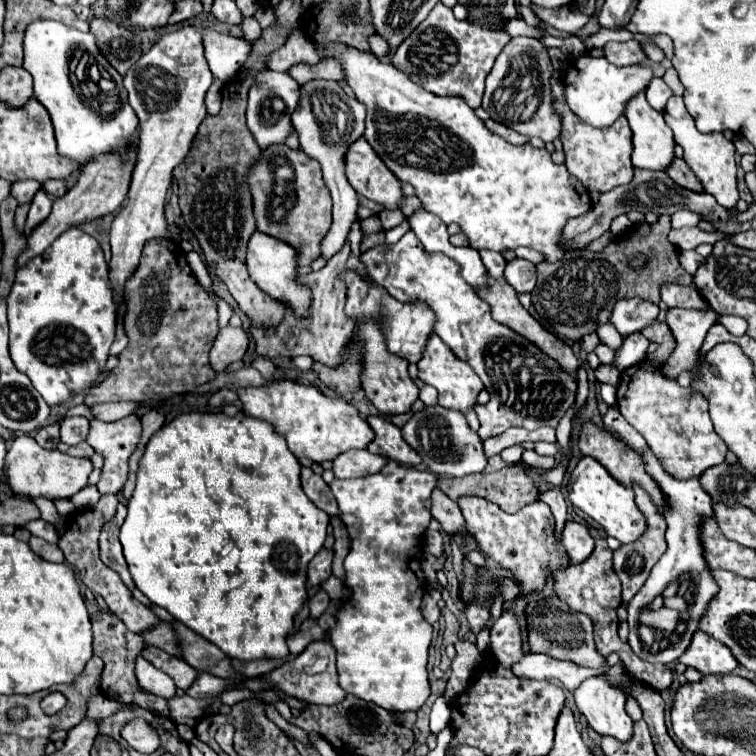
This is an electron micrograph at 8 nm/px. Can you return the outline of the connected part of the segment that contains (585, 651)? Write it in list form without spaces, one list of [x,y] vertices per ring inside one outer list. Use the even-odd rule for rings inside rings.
[[[548,597],[544,601],[532,601],[526,605],[526,627],[528,627],[528,645],[530,653],[544,653],[560,661],[572,661],[582,667],[600,667],[606,663],[598,655],[592,639],[592,619],[580,611],[570,609],[558,597]]]

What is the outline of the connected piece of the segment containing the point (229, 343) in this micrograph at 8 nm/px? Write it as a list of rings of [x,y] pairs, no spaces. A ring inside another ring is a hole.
[[[226,325],[220,329],[212,351],[210,351],[210,363],[216,373],[226,369],[232,361],[242,359],[248,349],[248,333],[242,327],[232,327]]]

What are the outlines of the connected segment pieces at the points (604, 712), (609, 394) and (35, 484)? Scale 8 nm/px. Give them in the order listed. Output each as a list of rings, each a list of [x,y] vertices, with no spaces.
[[[606,675],[588,677],[574,693],[574,701],[580,713],[586,715],[588,725],[598,735],[608,735],[620,743],[632,739],[634,721],[626,713],[624,693],[608,683]]]
[[[602,383],[599,387],[600,396],[602,400],[609,406],[613,406],[616,403],[617,389],[609,384]]]
[[[30,435],[16,437],[6,453],[6,477],[16,497],[30,497],[30,499],[46,497],[50,501],[70,499],[74,493],[86,487],[90,473],[92,473],[90,459],[70,457],[66,453],[60,453],[58,449],[54,451],[44,449]]]

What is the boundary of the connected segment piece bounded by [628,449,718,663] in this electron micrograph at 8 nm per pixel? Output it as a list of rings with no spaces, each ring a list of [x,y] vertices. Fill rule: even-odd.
[[[650,449],[642,451],[640,453],[642,459],[644,459],[644,469],[646,473],[654,479],[654,483],[658,485],[658,489],[662,491],[664,495],[664,517],[666,517],[666,523],[668,523],[668,529],[666,529],[666,541],[668,541],[668,549],[666,553],[660,557],[660,561],[654,565],[648,581],[644,583],[644,587],[636,593],[636,597],[628,603],[628,625],[630,625],[630,635],[628,635],[628,645],[632,647],[632,651],[644,659],[644,661],[650,661],[650,663],[674,663],[678,661],[678,657],[688,649],[690,641],[692,641],[692,635],[698,631],[698,623],[700,619],[704,617],[706,613],[706,607],[708,603],[714,599],[714,595],[718,593],[718,585],[714,581],[714,577],[710,575],[710,569],[708,569],[708,563],[704,559],[704,547],[702,547],[702,539],[700,539],[700,527],[704,523],[704,519],[712,517],[714,511],[712,511],[712,497],[704,491],[704,487],[700,485],[698,479],[686,479],[686,481],[680,481],[680,479],[674,479],[672,475],[668,475],[664,471],[664,467],[660,465],[660,461],[654,457],[654,453]],[[690,573],[690,579],[694,579],[696,583],[696,593],[694,593],[694,603],[690,605],[690,613],[692,617],[688,619],[688,631],[680,637],[680,643],[660,651],[660,653],[650,653],[642,647],[642,641],[638,637],[638,617],[640,617],[640,611],[654,599],[658,597],[666,587],[668,583],[676,581],[680,575],[686,575]]]

